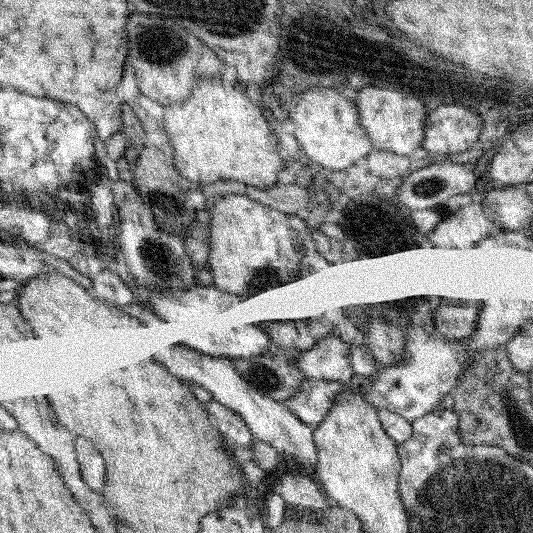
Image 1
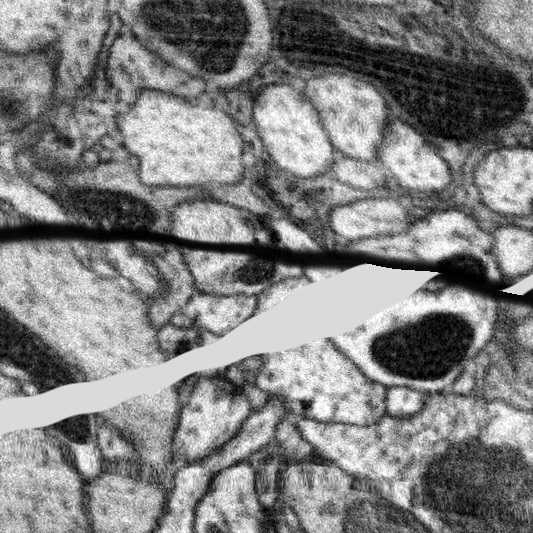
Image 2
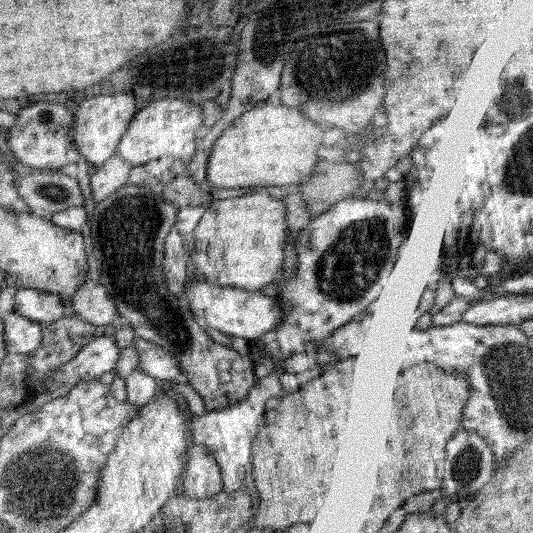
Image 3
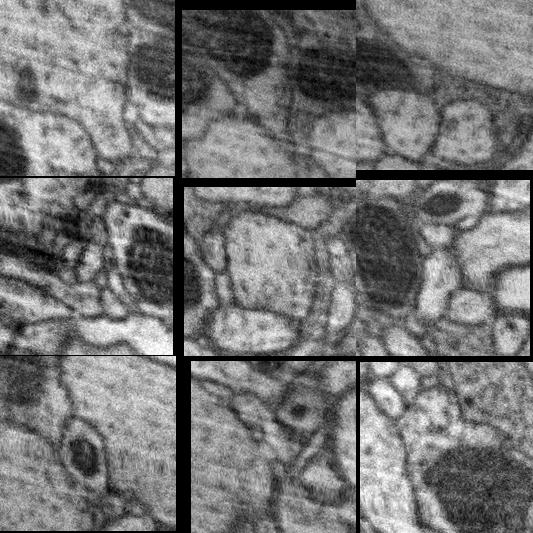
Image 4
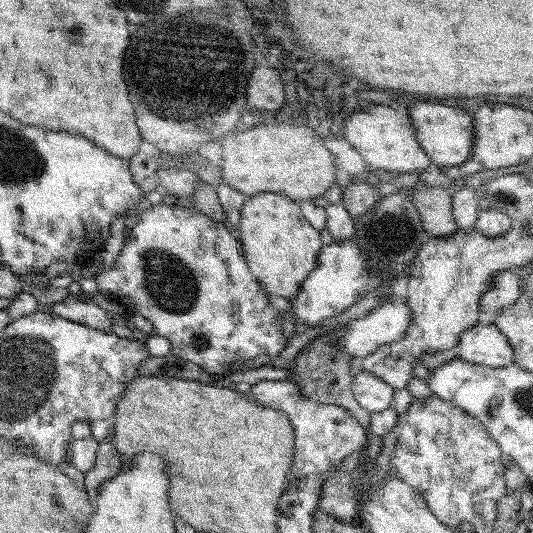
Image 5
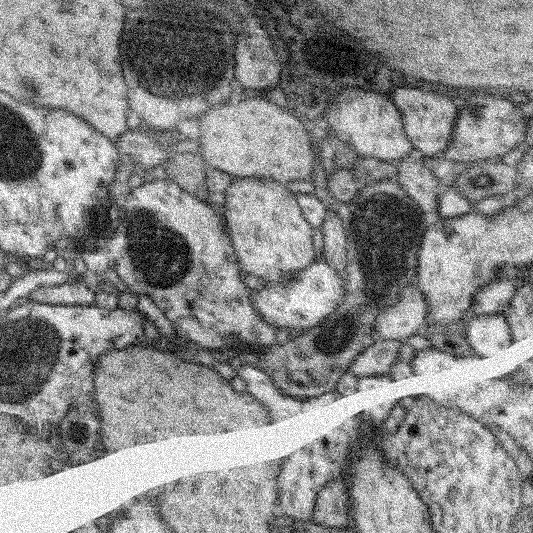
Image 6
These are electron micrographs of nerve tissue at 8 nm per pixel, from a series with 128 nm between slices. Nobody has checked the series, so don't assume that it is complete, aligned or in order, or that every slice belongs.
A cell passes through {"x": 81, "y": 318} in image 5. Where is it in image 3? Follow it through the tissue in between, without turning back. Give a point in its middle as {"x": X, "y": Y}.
{"x": 510, "y": 310}

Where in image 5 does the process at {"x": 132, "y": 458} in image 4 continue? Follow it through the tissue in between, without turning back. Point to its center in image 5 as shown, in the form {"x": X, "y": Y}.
{"x": 229, "y": 458}

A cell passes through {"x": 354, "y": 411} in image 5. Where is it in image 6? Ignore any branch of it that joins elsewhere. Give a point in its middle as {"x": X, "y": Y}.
{"x": 383, "y": 228}

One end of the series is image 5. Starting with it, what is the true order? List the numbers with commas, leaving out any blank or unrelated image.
5, 6, 3, 4, 1, 2

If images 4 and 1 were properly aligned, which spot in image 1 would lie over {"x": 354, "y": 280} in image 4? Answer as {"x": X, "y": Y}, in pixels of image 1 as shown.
{"x": 346, "y": 257}

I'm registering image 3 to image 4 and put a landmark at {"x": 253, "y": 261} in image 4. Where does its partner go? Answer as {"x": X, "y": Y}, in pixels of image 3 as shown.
{"x": 262, "y": 243}

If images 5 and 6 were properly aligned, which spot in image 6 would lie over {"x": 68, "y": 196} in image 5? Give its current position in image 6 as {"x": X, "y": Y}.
{"x": 64, "y": 184}

